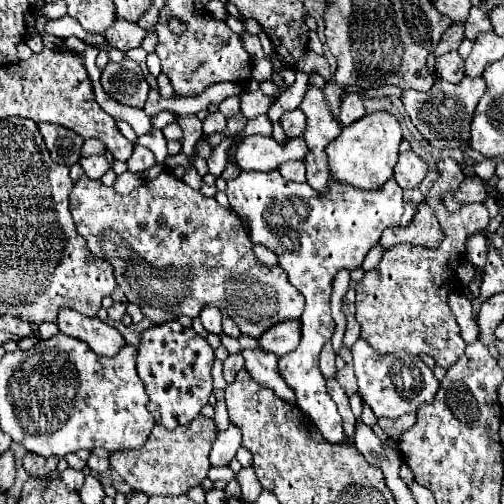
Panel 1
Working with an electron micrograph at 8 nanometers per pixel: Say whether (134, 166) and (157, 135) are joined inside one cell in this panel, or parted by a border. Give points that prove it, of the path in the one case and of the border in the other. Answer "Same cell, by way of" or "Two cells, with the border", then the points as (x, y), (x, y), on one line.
Two cells, with the border (135, 144), (140, 144), (142, 147), (148, 148), (151, 152), (153, 152), (154, 159), (156, 159), (157, 164)

